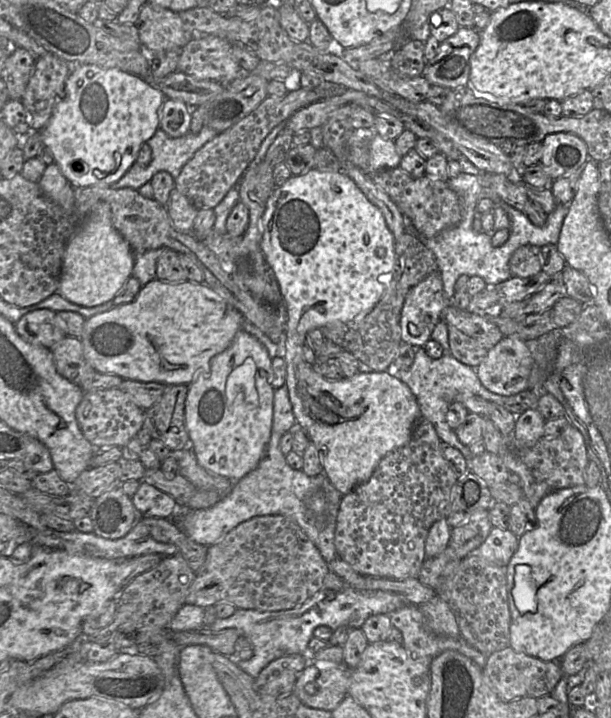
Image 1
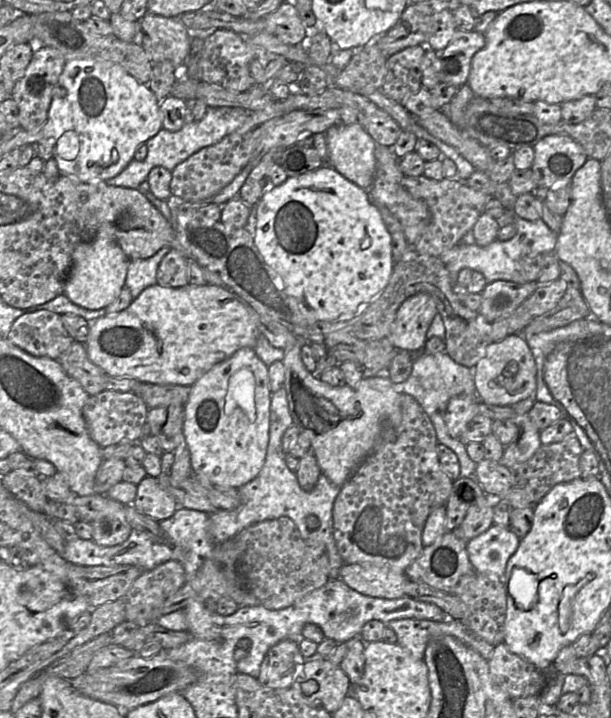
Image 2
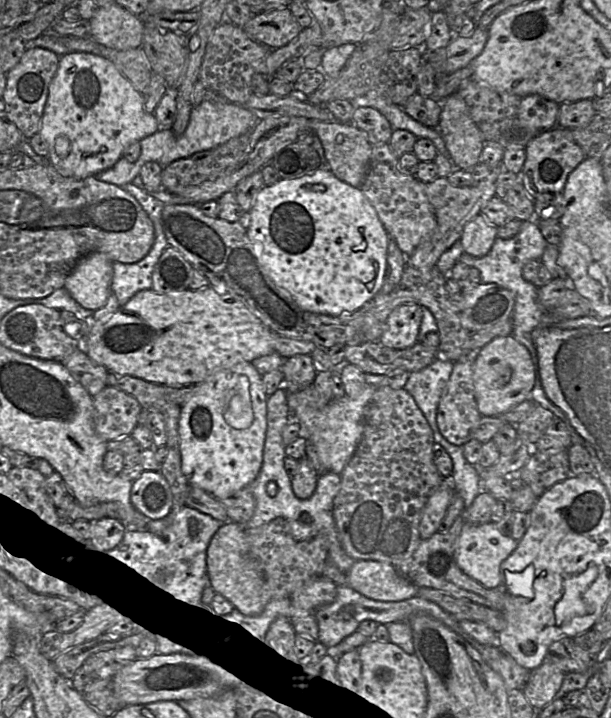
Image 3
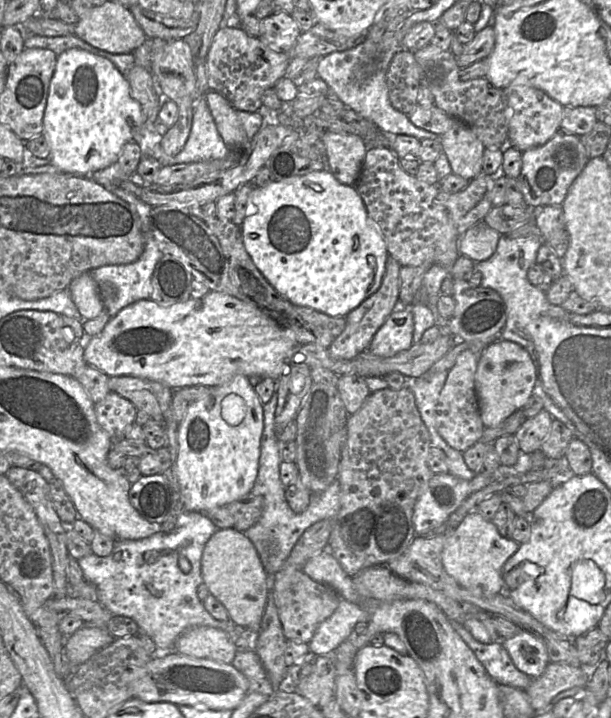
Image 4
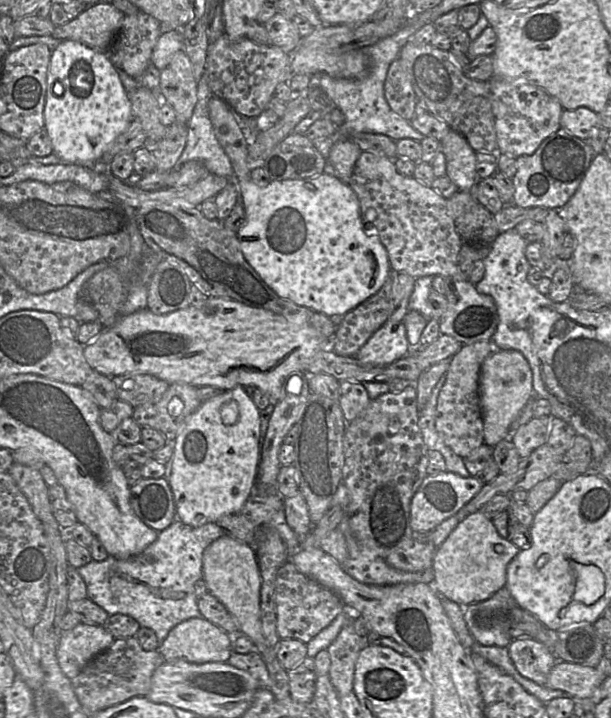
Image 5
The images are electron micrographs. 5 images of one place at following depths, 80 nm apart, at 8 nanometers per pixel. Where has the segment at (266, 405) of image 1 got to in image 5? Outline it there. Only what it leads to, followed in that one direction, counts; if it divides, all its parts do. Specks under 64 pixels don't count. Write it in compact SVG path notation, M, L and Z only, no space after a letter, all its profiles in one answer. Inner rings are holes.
M243 386L203 402L187 419L163 477L173 493L176 519L195 528L240 513L258 481L260 428L260 410Z

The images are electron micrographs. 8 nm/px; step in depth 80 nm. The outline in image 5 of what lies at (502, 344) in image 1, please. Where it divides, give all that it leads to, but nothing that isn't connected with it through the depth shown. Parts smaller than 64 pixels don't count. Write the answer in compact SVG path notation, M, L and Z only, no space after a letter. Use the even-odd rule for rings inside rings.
M496 349L483 361L479 374L479 397L483 418L484 443L494 447L510 436L509 427L533 397L532 370L518 350Z

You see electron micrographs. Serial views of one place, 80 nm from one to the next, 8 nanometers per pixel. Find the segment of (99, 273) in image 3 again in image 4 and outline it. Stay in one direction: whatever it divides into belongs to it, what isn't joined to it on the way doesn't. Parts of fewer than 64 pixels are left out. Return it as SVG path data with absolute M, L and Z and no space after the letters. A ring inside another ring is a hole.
M89 272L72 280L68 288L83 320L94 319L103 312L104 304L100 296L99 285Z

